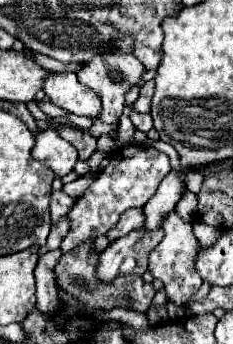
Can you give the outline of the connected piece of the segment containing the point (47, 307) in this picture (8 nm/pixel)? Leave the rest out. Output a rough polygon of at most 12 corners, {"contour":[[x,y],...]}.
{"contour":[[44,251],[36,267],[38,309],[56,309],[54,267],[62,251]]}

